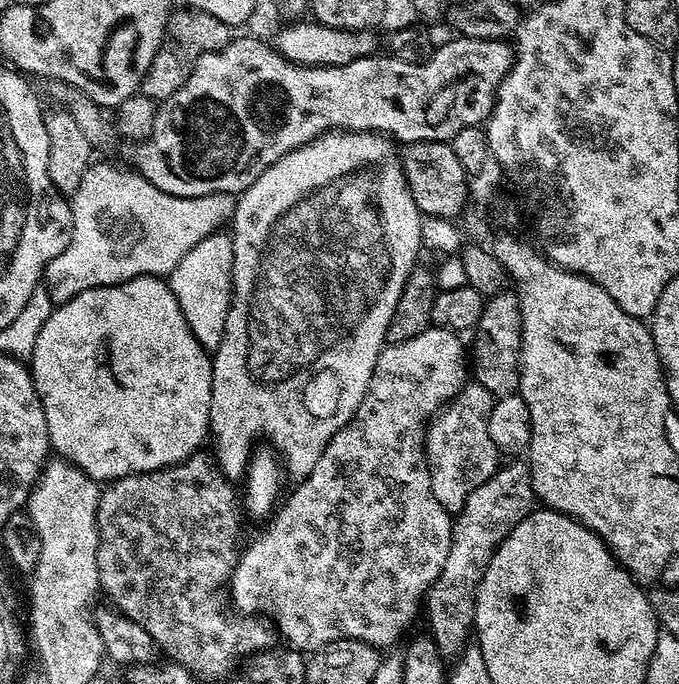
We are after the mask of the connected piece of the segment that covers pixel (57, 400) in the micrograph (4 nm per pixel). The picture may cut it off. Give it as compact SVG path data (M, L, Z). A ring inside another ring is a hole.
M139 276L121 284L111 284L105 288L91 288L64 304L55 305L46 318L46 326L42 326L42 334L38 334L38 342L34 342L34 350L30 357L32 381L38 390L38 398L46 414L48 427L48 443L57 457L69 460L97 482L121 480L124 476L133 476L139 472L153 472L159 468L169 468L172 464L181 464L187 456L195 456L201 451L200 443L205 443L210 429L210 402L212 401L212 356L200 345L198 338L190 330L182 310L178 306L178 298L174 298L171 283L159 276Z

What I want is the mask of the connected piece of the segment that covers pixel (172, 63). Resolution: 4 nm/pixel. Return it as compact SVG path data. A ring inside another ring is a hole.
M195 10L173 11L168 18L168 28L164 32L164 40L154 54L154 62L150 62L150 70L140 83L139 95L157 102L168 100L190 78L198 58L207 52L217 52L228 44L230 39L229 25L218 22L218 18L205 16Z

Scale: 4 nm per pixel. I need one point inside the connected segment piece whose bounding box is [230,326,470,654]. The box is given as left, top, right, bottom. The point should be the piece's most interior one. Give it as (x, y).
(351, 555)

